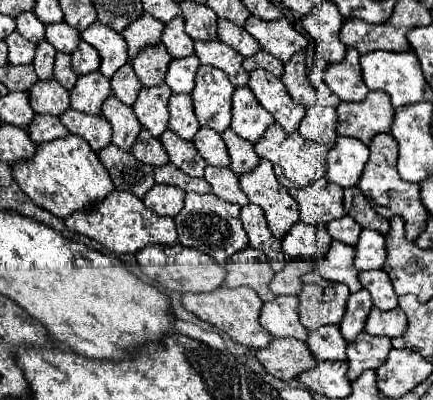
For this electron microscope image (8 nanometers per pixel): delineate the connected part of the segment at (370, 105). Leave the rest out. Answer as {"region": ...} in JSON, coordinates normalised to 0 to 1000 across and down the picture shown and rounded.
{"region":[[[852,228],[829,258],[778,263],[778,333],[852,363],[852,353],[908,313],[908,263],[894,233]]]}

